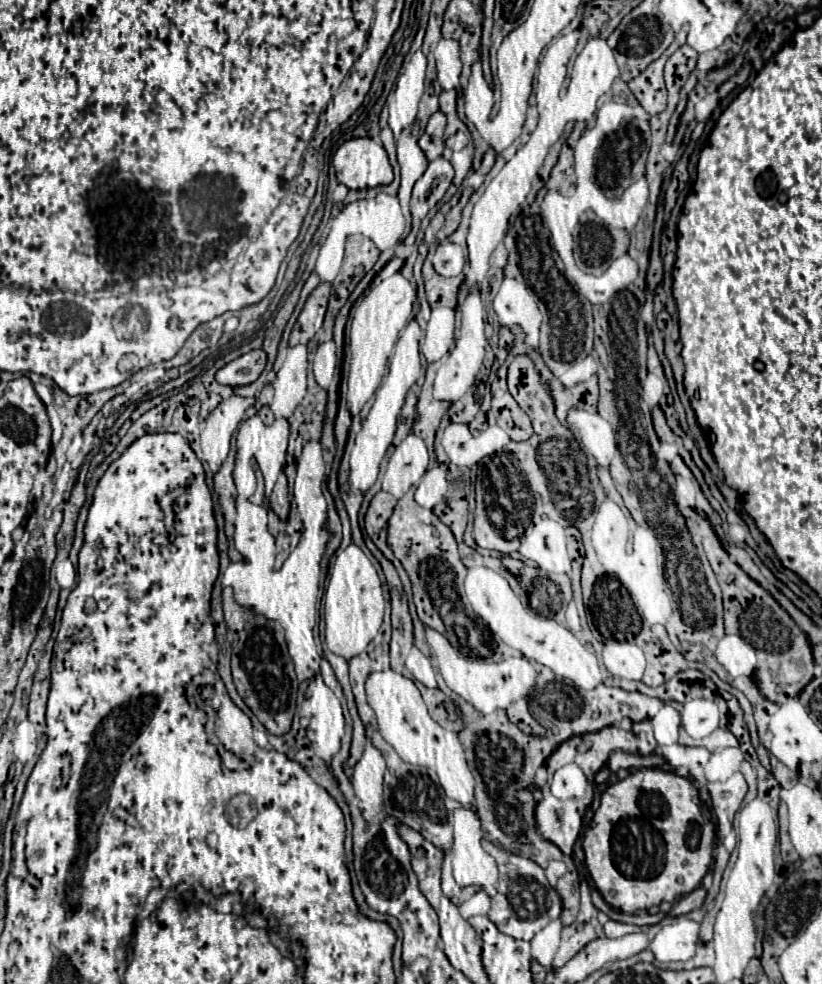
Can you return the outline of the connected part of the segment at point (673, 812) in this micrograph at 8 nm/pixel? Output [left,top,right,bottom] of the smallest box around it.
[583,768,715,914]

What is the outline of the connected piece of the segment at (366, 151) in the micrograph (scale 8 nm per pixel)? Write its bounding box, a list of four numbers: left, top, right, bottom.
[333,138,393,190]

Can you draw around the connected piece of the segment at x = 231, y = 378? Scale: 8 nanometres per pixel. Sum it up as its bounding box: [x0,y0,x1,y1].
[217,350,267,386]

